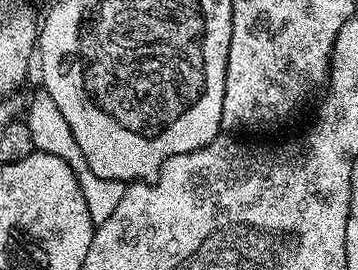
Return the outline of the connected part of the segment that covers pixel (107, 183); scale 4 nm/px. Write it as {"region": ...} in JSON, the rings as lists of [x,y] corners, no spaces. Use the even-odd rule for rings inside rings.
{"region":[[[43,90],[37,92],[37,96],[26,104],[26,123],[34,138],[36,151],[54,154],[58,158],[62,158],[76,171],[80,189],[84,192],[93,221],[99,222],[110,218],[110,214],[114,214],[114,206],[118,206],[118,202],[122,198],[125,185],[114,180],[102,180],[93,174],[66,118],[62,118],[62,110],[58,110],[58,106],[54,106],[54,98],[50,98]]]}

